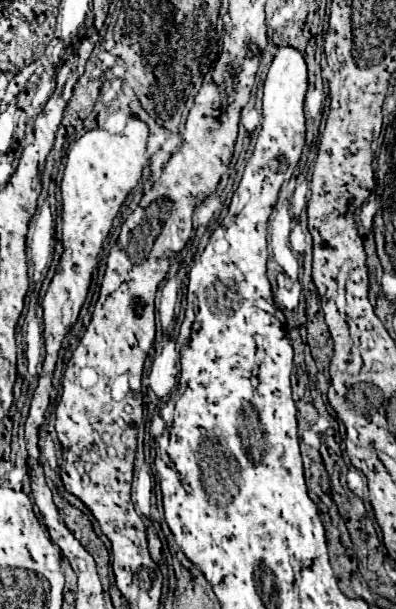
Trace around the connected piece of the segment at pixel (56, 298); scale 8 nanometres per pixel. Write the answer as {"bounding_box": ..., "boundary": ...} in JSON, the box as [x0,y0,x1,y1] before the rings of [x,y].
{"bounding_box":[42,119,148,375],"boundary":[[[130,119],[122,135],[110,135],[108,131],[88,131],[70,149],[64,167],[64,177],[60,183],[62,193],[62,245],[64,253],[56,267],[54,279],[42,301],[44,309],[44,343],[46,359],[44,373],[52,375],[58,359],[58,351],[64,335],[76,323],[78,313],[86,301],[92,271],[97,266],[98,253],[104,239],[112,229],[112,221],[120,211],[120,205],[128,193],[138,185],[142,177],[142,167],[146,163],[146,141],[148,127]]]}

